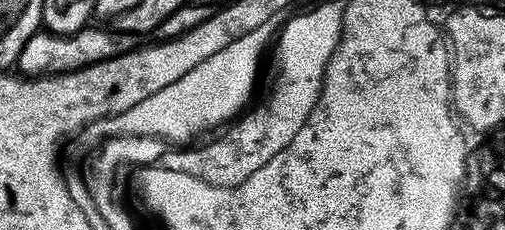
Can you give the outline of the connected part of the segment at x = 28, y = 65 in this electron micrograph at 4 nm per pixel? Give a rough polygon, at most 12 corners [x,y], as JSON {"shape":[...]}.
{"shape":[[89,24],[32,34],[23,77],[69,74],[150,44],[147,34]]}

